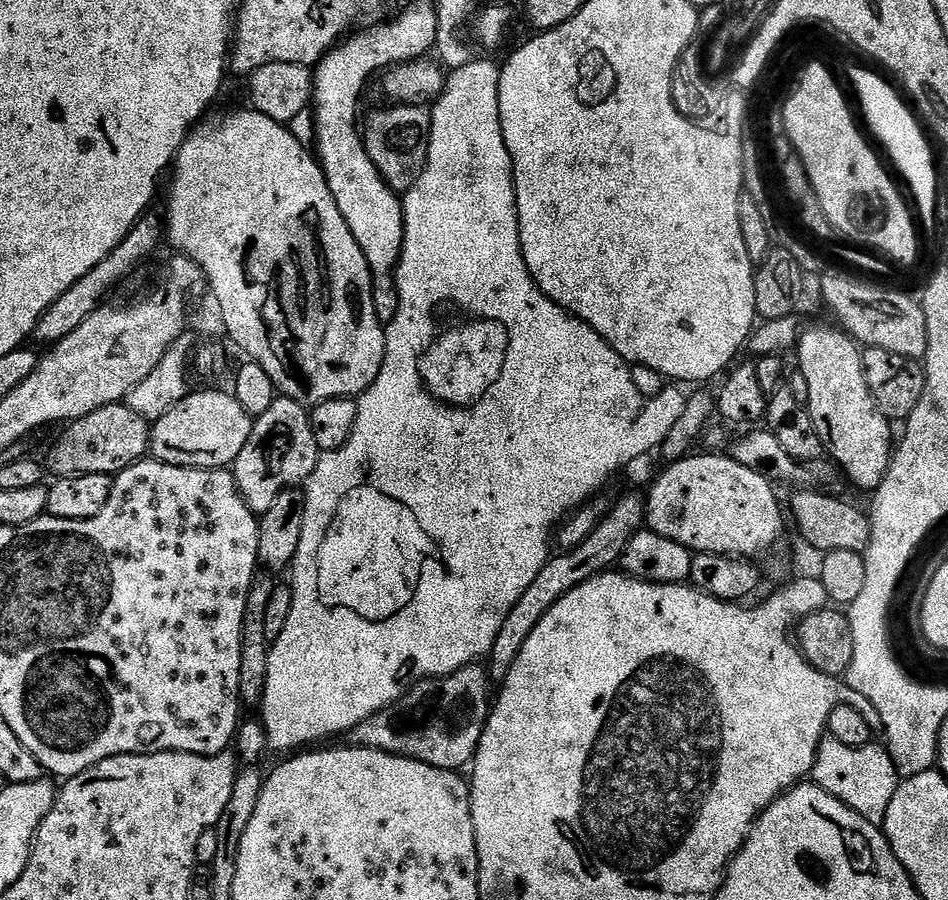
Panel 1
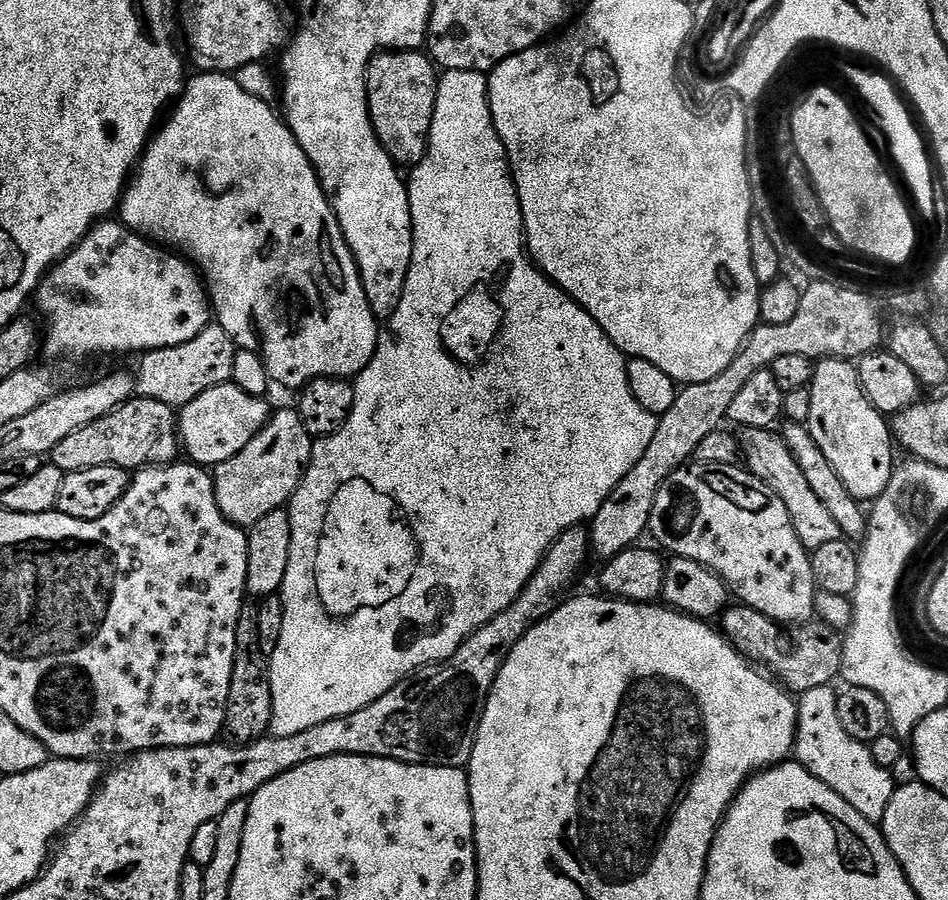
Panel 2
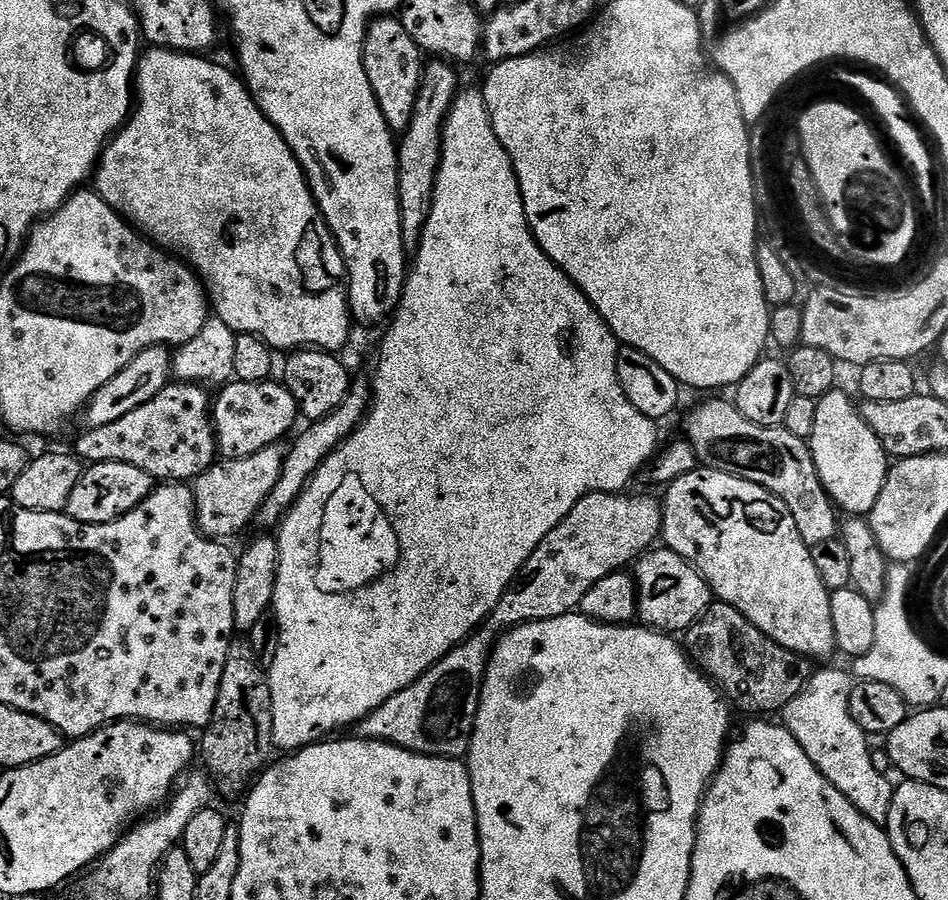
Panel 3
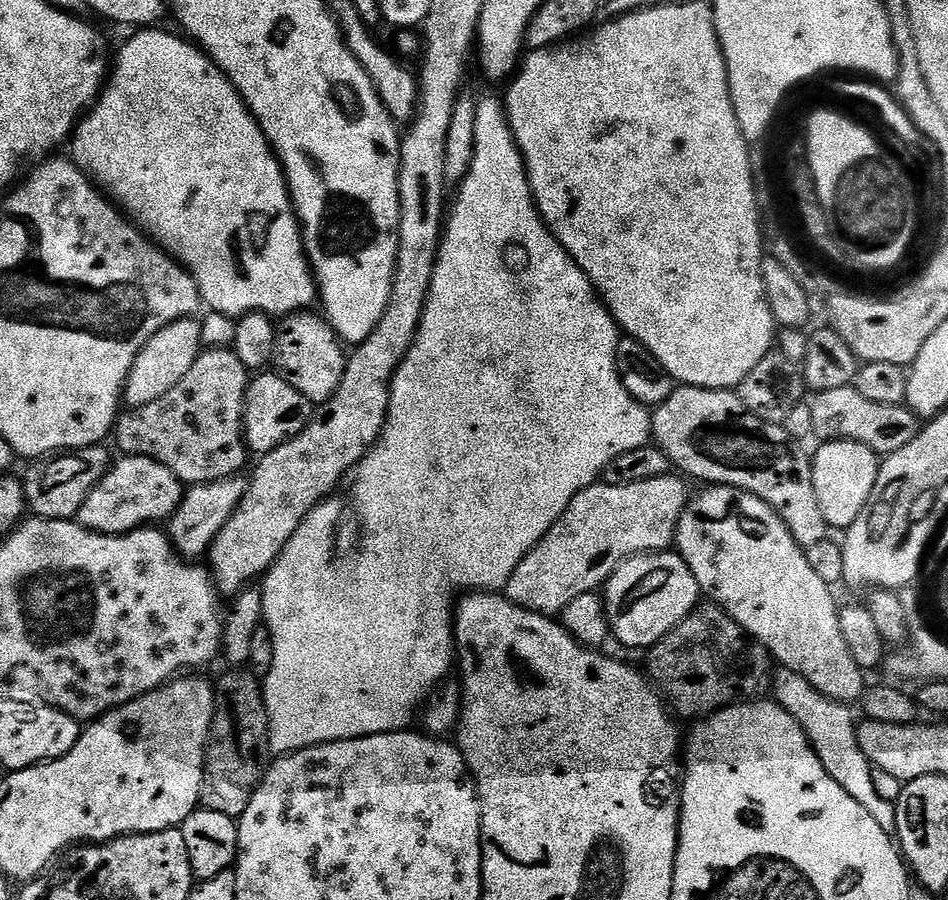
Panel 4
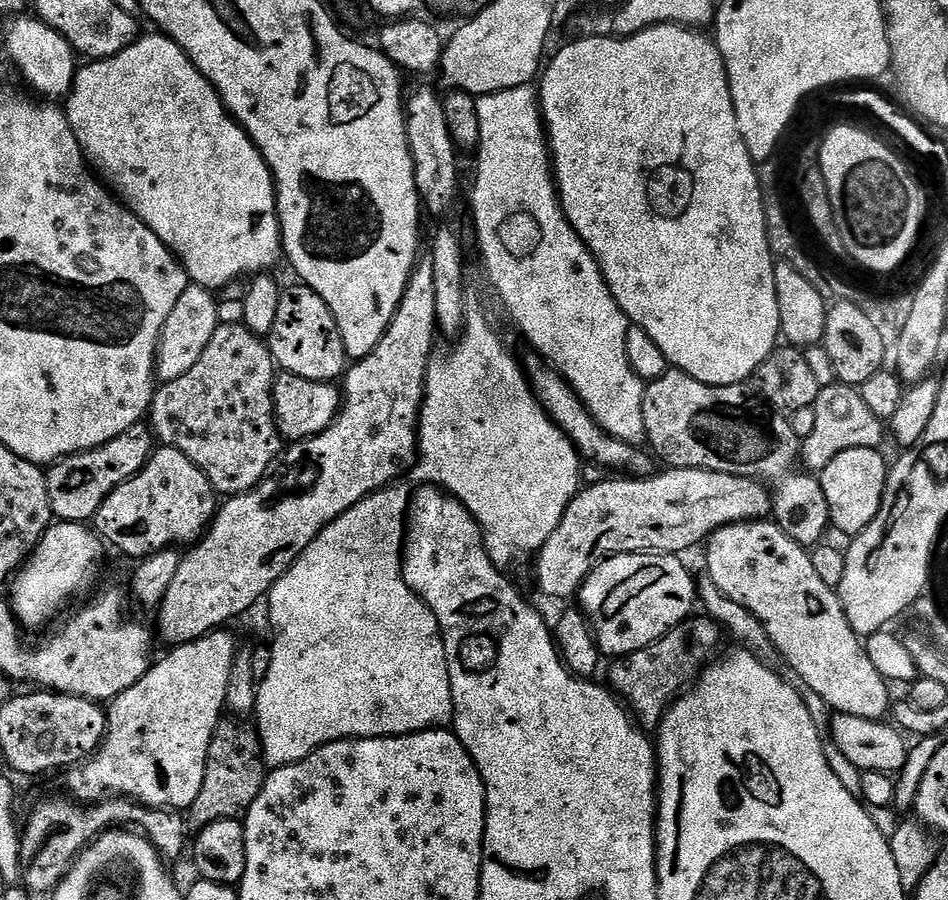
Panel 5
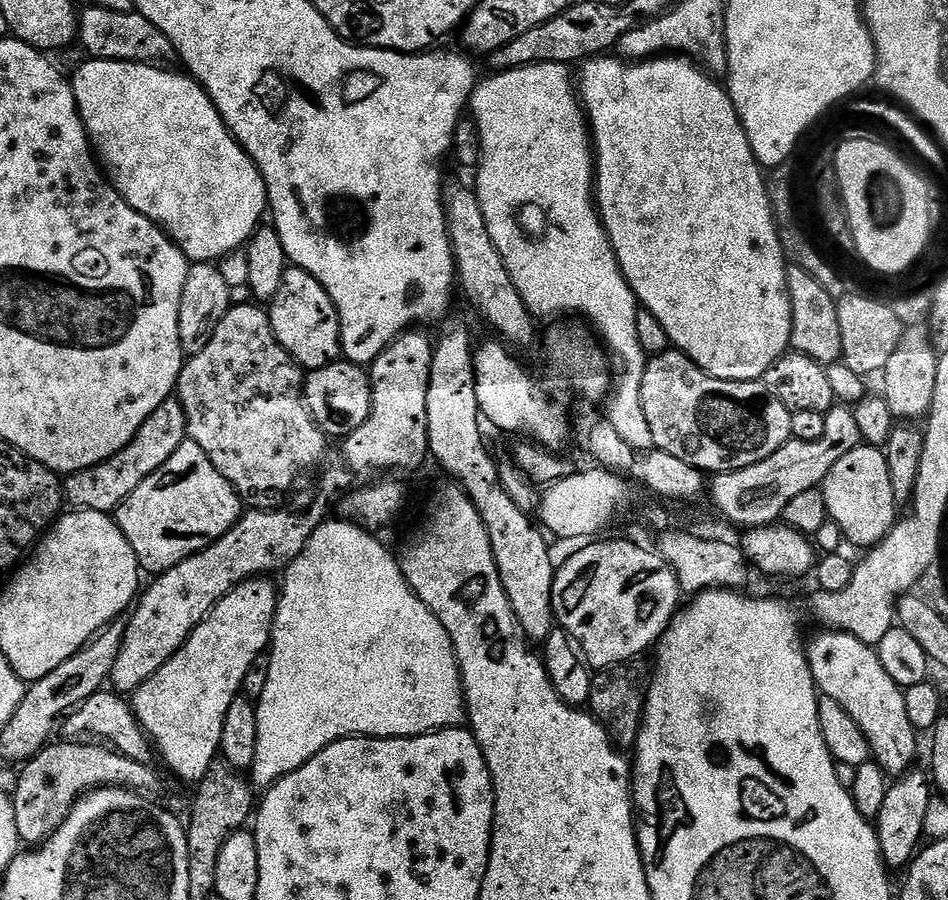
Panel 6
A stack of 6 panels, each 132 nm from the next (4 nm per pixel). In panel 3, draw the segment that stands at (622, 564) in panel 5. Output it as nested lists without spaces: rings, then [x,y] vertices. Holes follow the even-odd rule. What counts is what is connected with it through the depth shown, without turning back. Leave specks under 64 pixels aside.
[[[666,546],[649,550],[635,561],[634,575],[638,594],[638,620],[665,634],[687,633],[692,623],[714,602],[710,586],[700,577],[698,570],[677,552]]]

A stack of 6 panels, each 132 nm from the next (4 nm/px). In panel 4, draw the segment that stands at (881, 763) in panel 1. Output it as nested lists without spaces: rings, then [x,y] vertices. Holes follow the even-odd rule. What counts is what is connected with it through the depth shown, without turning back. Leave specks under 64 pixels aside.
[[[777,667],[774,672],[774,700],[800,723],[818,762],[826,766],[826,774],[830,774],[830,778],[834,778],[834,782],[838,782],[858,806],[864,807],[882,830],[895,833],[896,805],[882,798],[874,787],[872,764],[866,754],[862,754],[862,746],[858,746],[858,720],[852,717],[853,709],[810,686],[802,674],[794,674],[794,670],[782,667]]]

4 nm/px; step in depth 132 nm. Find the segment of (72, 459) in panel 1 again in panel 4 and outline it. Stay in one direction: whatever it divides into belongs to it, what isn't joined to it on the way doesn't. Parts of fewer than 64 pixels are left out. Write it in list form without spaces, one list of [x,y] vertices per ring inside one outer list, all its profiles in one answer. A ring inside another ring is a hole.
[[[209,347],[190,366],[174,390],[150,406],[133,408],[117,419],[114,441],[121,453],[154,458],[185,486],[209,484],[241,475],[250,449],[244,442],[244,399],[250,370],[231,347]]]

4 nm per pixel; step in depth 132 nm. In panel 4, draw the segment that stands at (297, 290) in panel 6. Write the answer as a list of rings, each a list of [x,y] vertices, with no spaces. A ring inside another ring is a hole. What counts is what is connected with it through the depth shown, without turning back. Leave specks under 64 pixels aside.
[[[312,310],[293,312],[291,316],[283,317],[279,321],[276,330],[274,368],[286,382],[290,382],[290,386],[294,386],[294,390],[298,390],[298,394],[302,394],[313,406],[323,406],[340,389],[340,383],[348,365],[348,356],[346,355],[345,345],[336,334],[336,329],[328,323],[323,315],[317,314],[315,316],[314,313],[315,311]]]

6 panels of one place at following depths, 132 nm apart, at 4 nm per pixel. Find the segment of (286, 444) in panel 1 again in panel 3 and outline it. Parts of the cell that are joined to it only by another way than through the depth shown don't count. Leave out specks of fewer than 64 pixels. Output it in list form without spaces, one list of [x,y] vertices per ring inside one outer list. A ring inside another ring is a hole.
[[[280,444],[258,450],[246,458],[217,459],[191,485],[196,503],[196,524],[210,540],[227,541],[236,536],[251,520],[260,515],[260,507],[274,490],[280,475],[284,473],[285,449]]]

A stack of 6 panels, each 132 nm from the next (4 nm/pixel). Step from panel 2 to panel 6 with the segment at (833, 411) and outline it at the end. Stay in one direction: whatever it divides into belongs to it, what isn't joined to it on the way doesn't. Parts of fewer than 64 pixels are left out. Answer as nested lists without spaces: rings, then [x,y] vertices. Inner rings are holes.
[[[871,446],[850,450],[846,458],[838,458],[834,470],[822,485],[824,501],[828,507],[828,519],[840,527],[840,532],[852,544],[863,550],[881,544],[886,534],[896,525],[898,505],[894,498],[894,486],[890,486],[890,470],[883,451]]]

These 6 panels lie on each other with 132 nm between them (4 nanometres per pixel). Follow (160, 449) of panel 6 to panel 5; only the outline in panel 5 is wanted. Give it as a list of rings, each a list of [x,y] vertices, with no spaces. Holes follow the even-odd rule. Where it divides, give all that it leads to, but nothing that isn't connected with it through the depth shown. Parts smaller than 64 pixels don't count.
[[[141,422],[130,426],[126,434],[118,434],[118,438],[106,442],[100,448],[91,448],[88,452],[76,452],[72,456],[64,456],[55,461],[46,472],[53,517],[57,521],[69,524],[91,521],[109,494],[118,490],[122,482],[134,478],[143,470],[157,444],[151,427]]]

